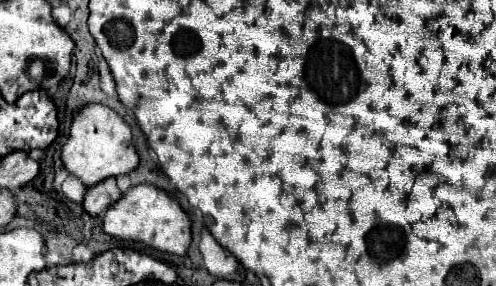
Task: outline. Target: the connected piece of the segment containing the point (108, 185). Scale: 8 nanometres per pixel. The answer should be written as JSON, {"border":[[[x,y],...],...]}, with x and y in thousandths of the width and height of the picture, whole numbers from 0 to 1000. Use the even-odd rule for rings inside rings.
{"border":[[[214,622],[202,643],[190,643],[173,657],[165,720],[181,755],[206,748],[226,706],[234,706],[246,685],[246,671],[234,650],[234,622]]]}

